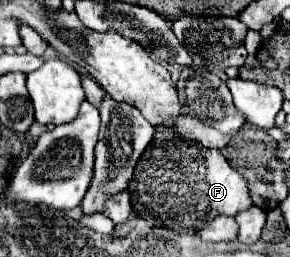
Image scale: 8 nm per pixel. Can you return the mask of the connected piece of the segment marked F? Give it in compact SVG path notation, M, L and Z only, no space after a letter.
M163 126L141 154L129 194L133 198L133 210L141 218L147 218L153 226L159 222L159 226L167 226L177 234L197 234L217 214L235 216L253 204L245 178L231 168L219 150L189 142Z

